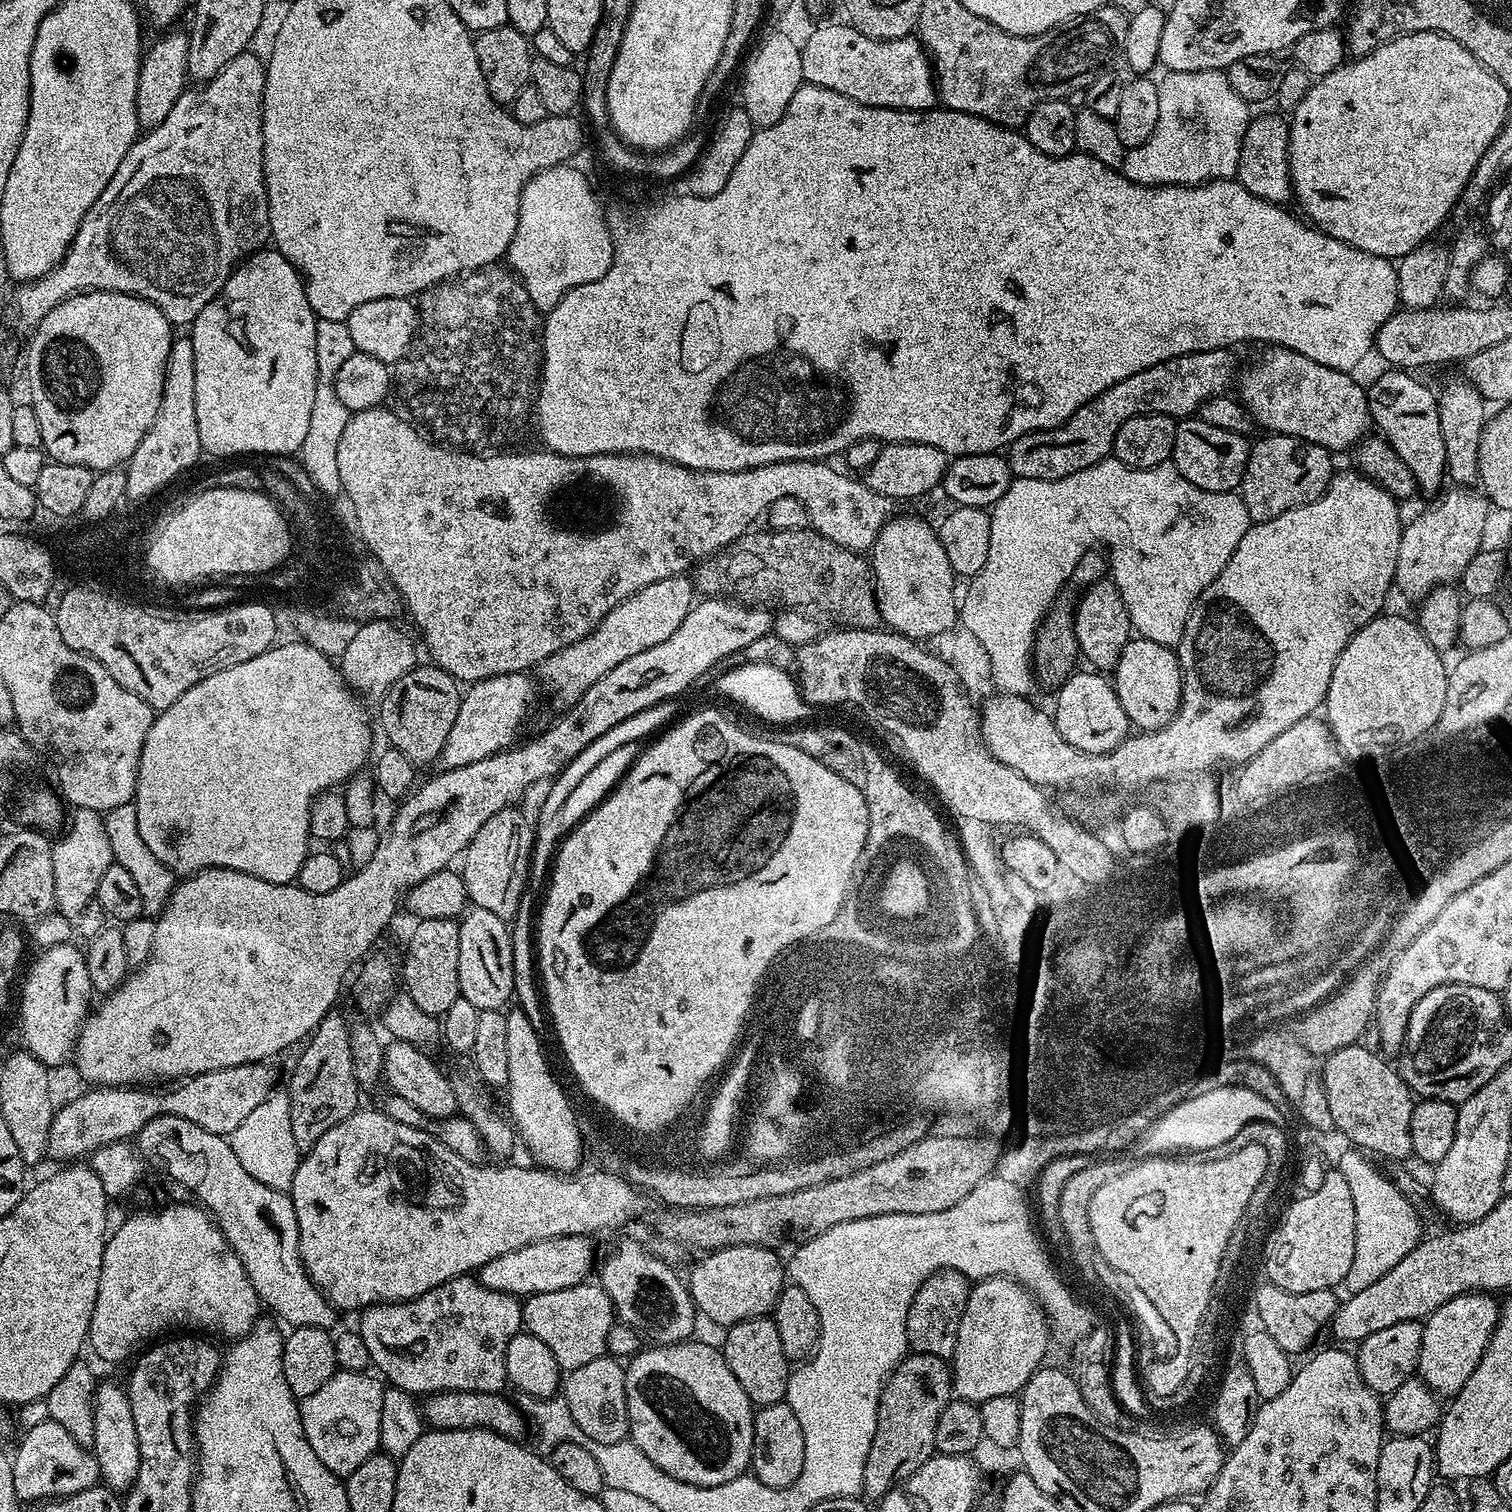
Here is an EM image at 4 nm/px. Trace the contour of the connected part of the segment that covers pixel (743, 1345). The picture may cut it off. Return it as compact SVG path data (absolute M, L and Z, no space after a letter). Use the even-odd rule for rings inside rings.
M759 1316L733 1324L725 1332L728 1333L724 1336L722 1351L726 1366L730 1366L730 1374L738 1378L738 1386L746 1390L753 1405L781 1403L788 1395L790 1361L786 1350L782 1350L782 1337L778 1334L778 1326L768 1316Z

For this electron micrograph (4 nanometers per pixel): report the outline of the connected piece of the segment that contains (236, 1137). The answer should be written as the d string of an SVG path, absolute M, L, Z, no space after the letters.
M273 1090L266 1102L256 1107L243 1120L242 1126L232 1132L230 1143L234 1154L238 1154L238 1162L242 1162L245 1170L254 1174L258 1182L266 1182L266 1186L288 1192L302 1159L302 1149L294 1138L293 1127L290 1126L290 1098L287 1091Z

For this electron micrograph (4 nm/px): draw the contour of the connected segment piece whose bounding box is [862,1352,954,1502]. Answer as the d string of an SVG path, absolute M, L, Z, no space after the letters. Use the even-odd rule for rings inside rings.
M925 1352L905 1356L888 1375L878 1402L874 1442L870 1442L870 1454L866 1454L866 1466L862 1470L863 1495L869 1501L878 1502L889 1490L913 1476L934 1455L938 1414L942 1414L953 1396L949 1361Z

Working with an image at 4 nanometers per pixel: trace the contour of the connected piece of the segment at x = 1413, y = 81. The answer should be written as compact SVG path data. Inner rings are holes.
M1410 32L1396 36L1375 48L1370 54L1349 59L1330 74L1319 77L1306 94L1306 98L1302 98L1302 102L1298 102L1298 106L1290 114L1288 165L1292 175L1292 191L1295 199L1300 199L1300 204L1304 207L1303 215L1321 232L1358 250L1389 258L1410 254L1410 250L1435 237L1432 235L1439 230L1440 223L1447 216L1453 215L1462 190L1468 185L1468 179L1474 174L1486 150L1498 138L1510 114L1508 96L1510 89L1502 86L1502 82L1498 82L1498 78L1489 68L1484 68L1482 62L1478 62L1478 58L1474 58L1474 54L1470 54L1470 50L1462 47L1457 40L1444 36L1441 32Z

